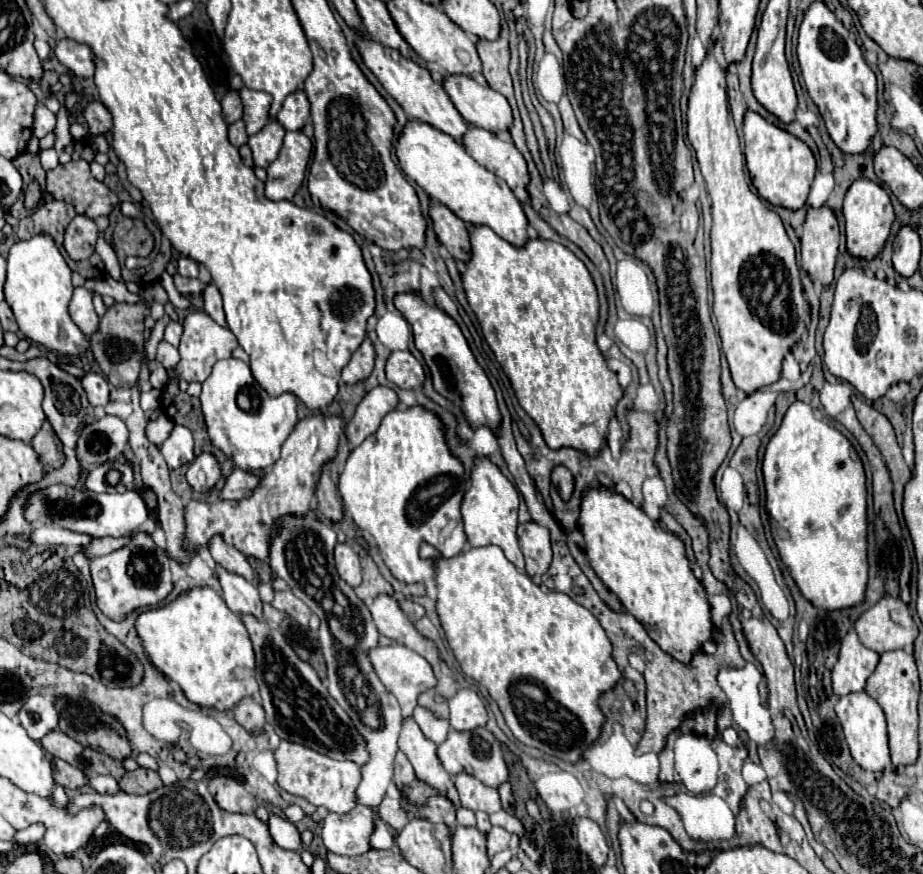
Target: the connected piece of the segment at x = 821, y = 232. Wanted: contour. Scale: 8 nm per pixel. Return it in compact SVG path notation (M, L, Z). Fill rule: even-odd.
M828 205L818 209L808 207L800 237L800 265L812 279L818 279L824 285L834 279L838 239L840 229L832 209Z

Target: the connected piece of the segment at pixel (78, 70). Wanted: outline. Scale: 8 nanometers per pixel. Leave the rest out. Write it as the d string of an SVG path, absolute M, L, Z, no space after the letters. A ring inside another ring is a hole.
M60 37L60 39L56 39L54 55L76 77L88 79L90 75L94 75L94 69L96 69L96 65L94 65L94 53L92 53L92 49L88 45L78 43L74 39L68 39L68 37Z

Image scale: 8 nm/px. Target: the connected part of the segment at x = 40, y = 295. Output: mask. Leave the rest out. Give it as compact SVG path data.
M36 235L30 241L18 241L10 247L4 295L26 339L66 357L80 357L90 349L90 341L72 321L68 311L74 291L70 273L72 271L60 251L54 247L54 241L48 235Z

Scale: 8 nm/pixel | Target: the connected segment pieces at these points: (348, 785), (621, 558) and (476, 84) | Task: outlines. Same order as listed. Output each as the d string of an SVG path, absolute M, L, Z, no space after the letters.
M280 741L274 749L278 763L278 785L298 797L308 799L316 807L324 807L334 813L348 813L356 805L356 787L360 785L360 765L352 761L334 761L310 747L292 741Z
M606 487L584 493L580 523L586 541L586 559L602 583L620 599L656 645L680 663L690 663L702 645L712 641L714 623L706 591L692 575L684 545L660 523Z
M446 75L444 89L458 113L484 131L506 135L512 127L512 109L504 95L492 91L484 81L466 75Z

